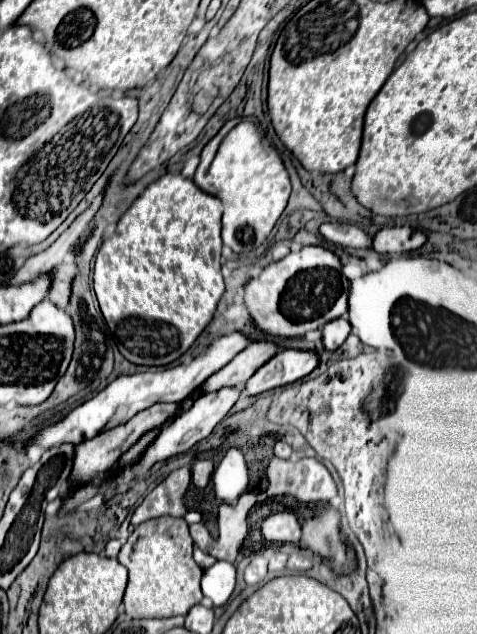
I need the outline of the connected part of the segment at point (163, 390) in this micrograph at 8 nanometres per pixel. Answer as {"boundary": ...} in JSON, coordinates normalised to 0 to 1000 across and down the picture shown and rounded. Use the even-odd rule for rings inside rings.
{"boundary":[[[488,522],[480,528],[468,528],[451,535],[417,563],[409,563],[396,576],[371,576],[358,582],[325,585],[325,588],[283,588],[283,591],[254,591],[241,601],[233,601],[212,620],[203,620],[195,629],[178,632],[161,645],[153,645],[132,664],[94,674],[69,699],[103,708],[111,702],[128,699],[174,699],[182,692],[195,692],[199,686],[224,680],[224,674],[245,674],[249,667],[262,667],[266,661],[283,658],[291,648],[325,639],[325,636],[375,636],[400,620],[400,610],[426,604],[426,598],[442,595],[451,585],[472,579],[497,557],[505,557],[522,544],[522,532],[505,522]]]}

